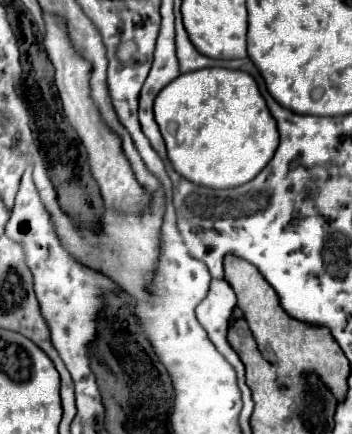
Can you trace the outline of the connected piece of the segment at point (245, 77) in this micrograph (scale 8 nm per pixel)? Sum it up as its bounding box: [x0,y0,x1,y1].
[154,69,278,189]

